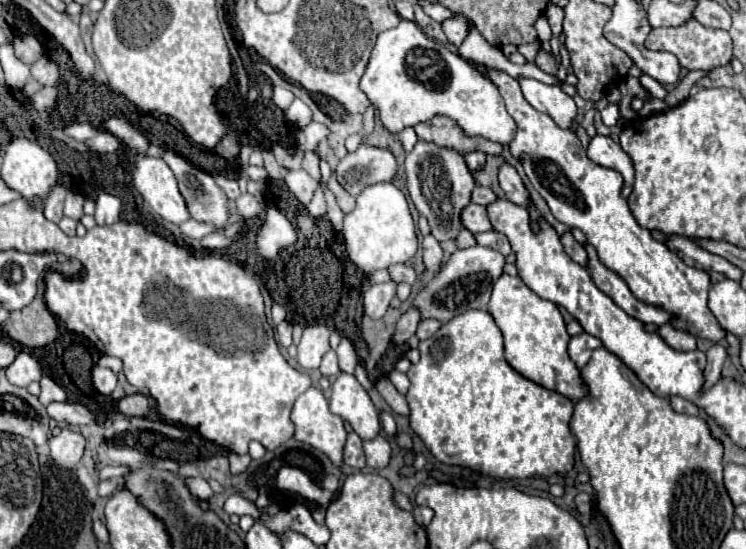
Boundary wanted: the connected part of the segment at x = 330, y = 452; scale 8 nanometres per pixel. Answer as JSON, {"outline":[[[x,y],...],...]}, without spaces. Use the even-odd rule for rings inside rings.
{"outline":[[[308,388],[300,394],[292,408],[292,422],[296,424],[296,440],[302,440],[322,450],[334,466],[342,464],[342,448],[346,442],[344,420],[328,410],[328,400],[322,390]]]}

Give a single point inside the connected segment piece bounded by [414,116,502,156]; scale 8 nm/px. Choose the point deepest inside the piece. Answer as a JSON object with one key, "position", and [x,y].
{"position":[441,131]}

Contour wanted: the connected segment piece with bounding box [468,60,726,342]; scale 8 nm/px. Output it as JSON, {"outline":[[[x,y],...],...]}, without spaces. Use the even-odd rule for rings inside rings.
{"outline":[[[468,60],[468,64],[472,64],[500,90],[506,110],[518,126],[516,138],[510,142],[510,154],[522,162],[530,186],[548,202],[554,218],[570,228],[580,228],[588,242],[596,248],[600,262],[608,270],[616,272],[638,300],[660,306],[678,316],[672,320],[674,328],[688,330],[690,334],[712,342],[726,338],[726,330],[722,330],[714,314],[708,310],[708,274],[686,266],[674,252],[668,250],[666,244],[656,242],[648,228],[642,228],[636,222],[628,202],[620,196],[622,176],[616,170],[592,162],[572,130],[558,128],[548,114],[532,108],[526,102],[516,78],[496,68],[480,68],[482,64],[474,60]]]}

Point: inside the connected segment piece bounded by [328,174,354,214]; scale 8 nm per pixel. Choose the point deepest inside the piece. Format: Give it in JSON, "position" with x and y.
{"position":[345,201]}

